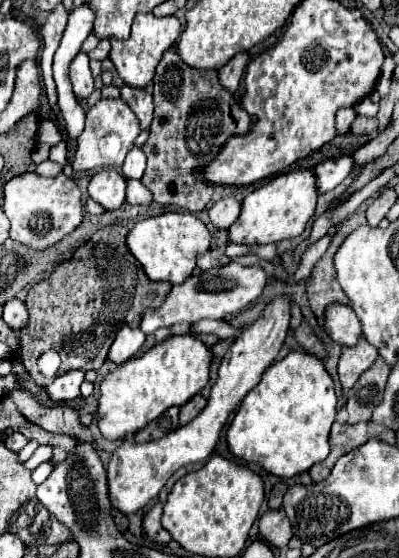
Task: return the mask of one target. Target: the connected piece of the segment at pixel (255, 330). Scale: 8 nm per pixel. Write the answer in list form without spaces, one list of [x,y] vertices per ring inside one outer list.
[[[274,297],[264,309],[264,313],[258,317],[258,321],[248,325],[244,333],[232,341],[218,369],[218,381],[212,387],[208,405],[192,423],[156,441],[148,441],[148,443],[124,441],[112,453],[106,471],[108,471],[108,497],[114,509],[118,509],[124,515],[144,509],[150,501],[158,497],[160,489],[166,485],[166,481],[174,471],[178,471],[188,463],[200,463],[212,455],[228,415],[240,405],[246,393],[258,385],[264,369],[272,365],[272,361],[276,359],[288,331],[290,303],[292,301],[288,297]]]

